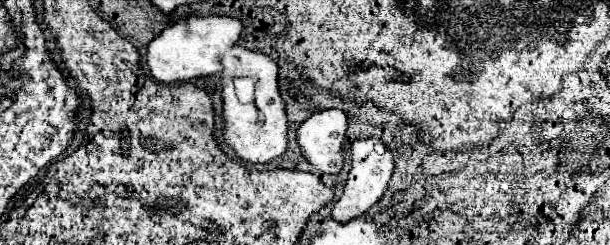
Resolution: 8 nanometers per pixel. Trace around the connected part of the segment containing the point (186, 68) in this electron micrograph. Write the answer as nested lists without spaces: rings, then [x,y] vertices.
[[[195,17],[183,19],[167,27],[159,37],[155,37],[147,47],[147,63],[151,75],[161,83],[183,83],[191,79],[209,77],[221,71],[219,53],[227,47],[233,47],[241,37],[241,21],[233,17]]]

